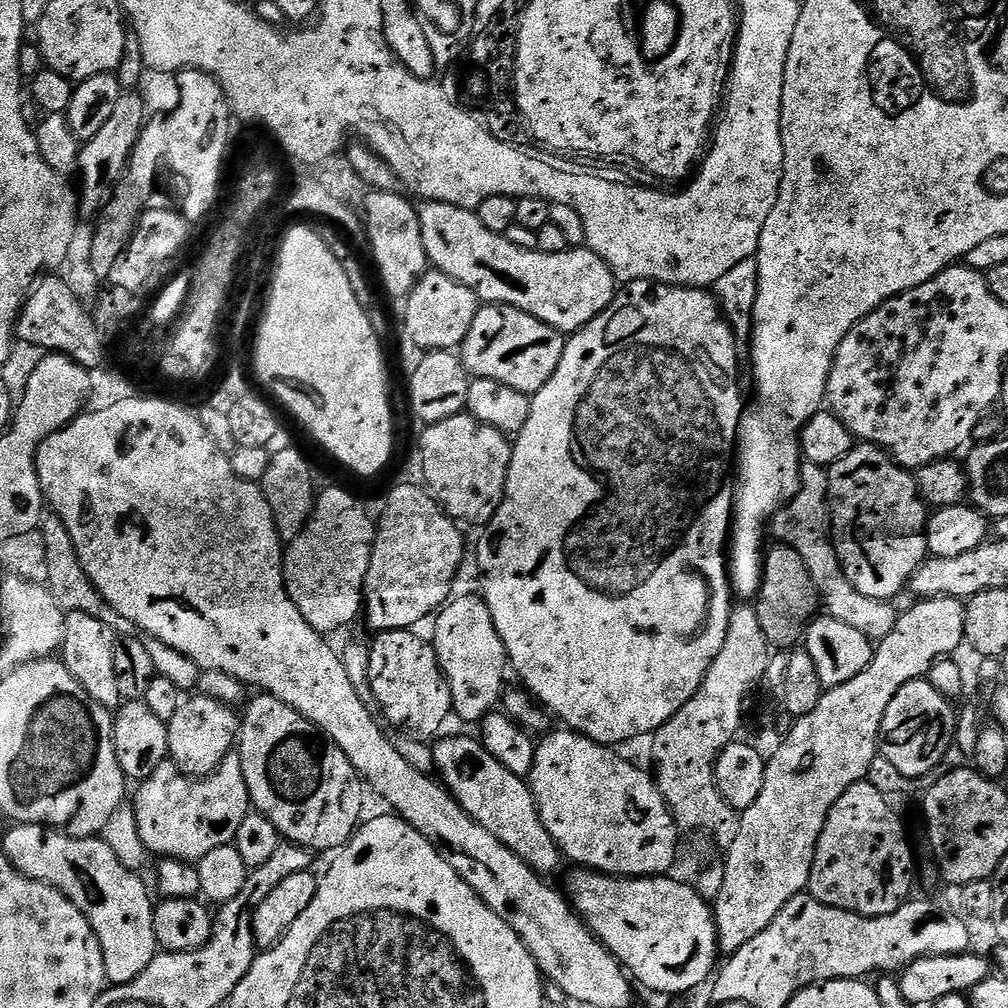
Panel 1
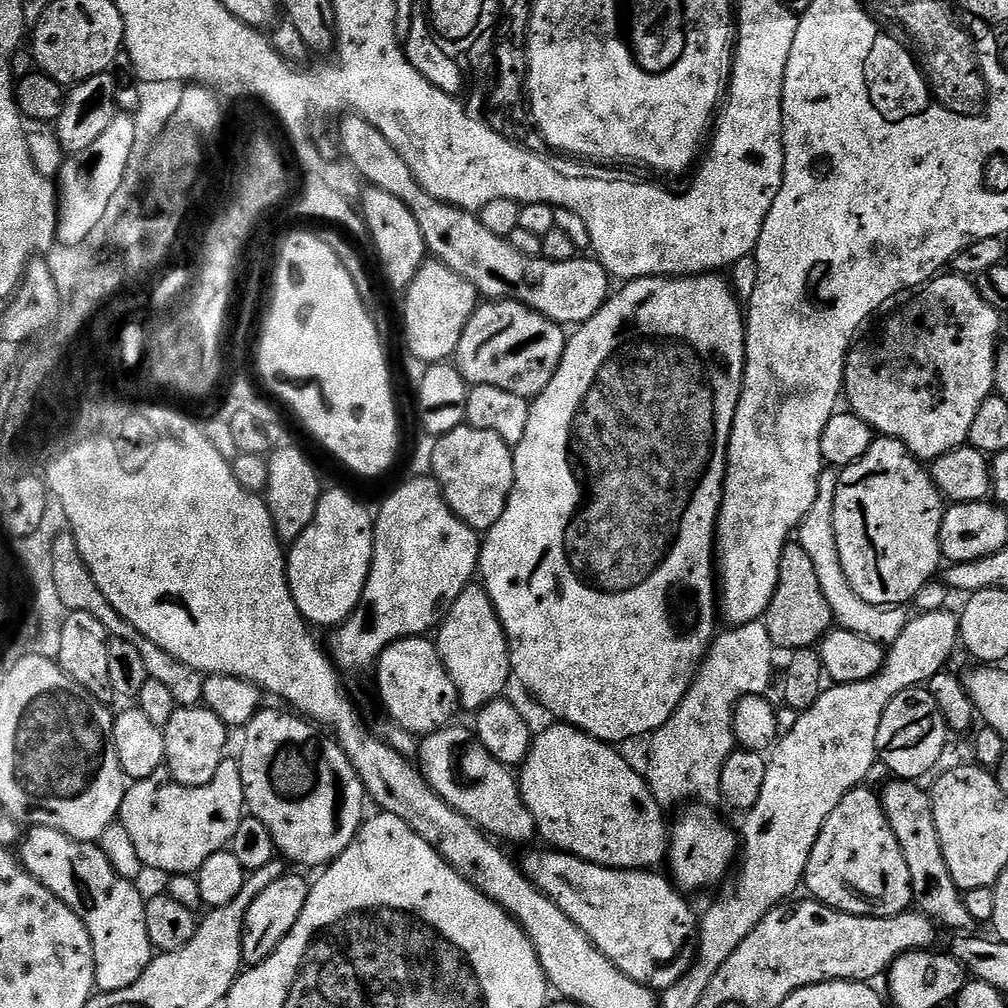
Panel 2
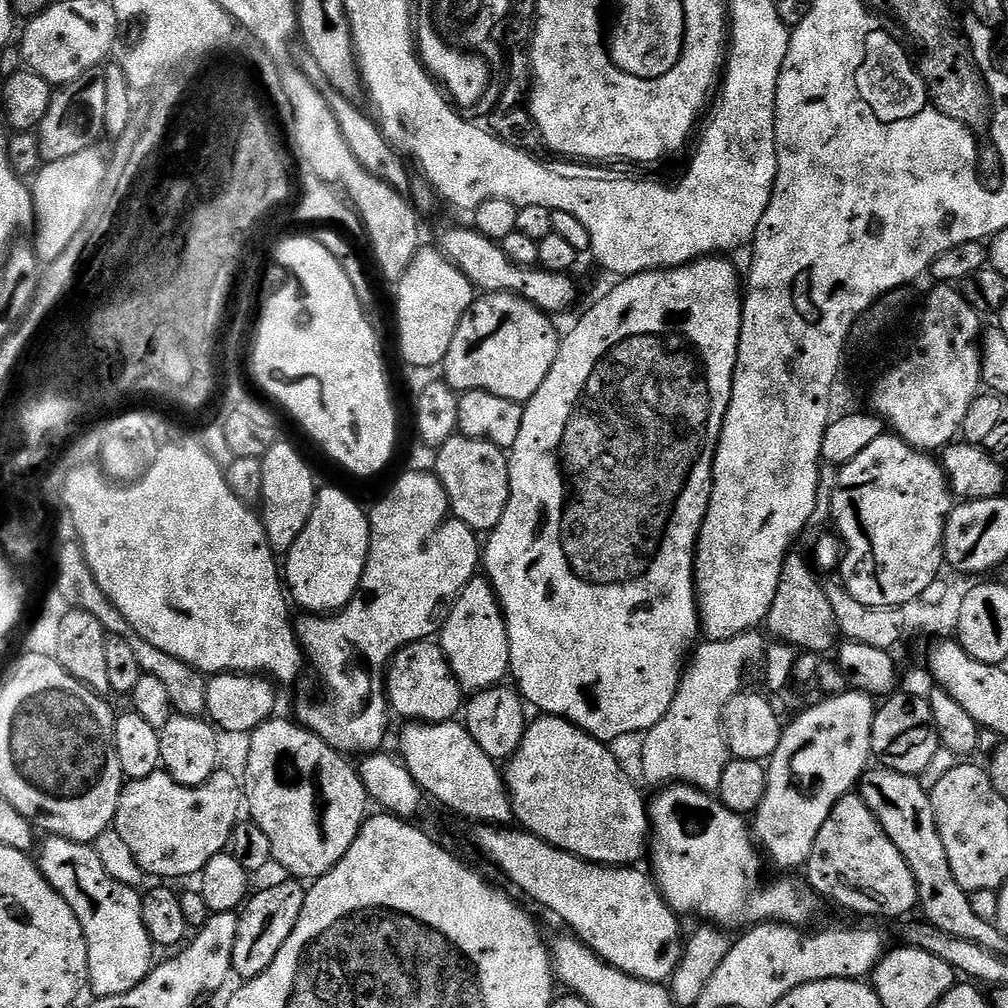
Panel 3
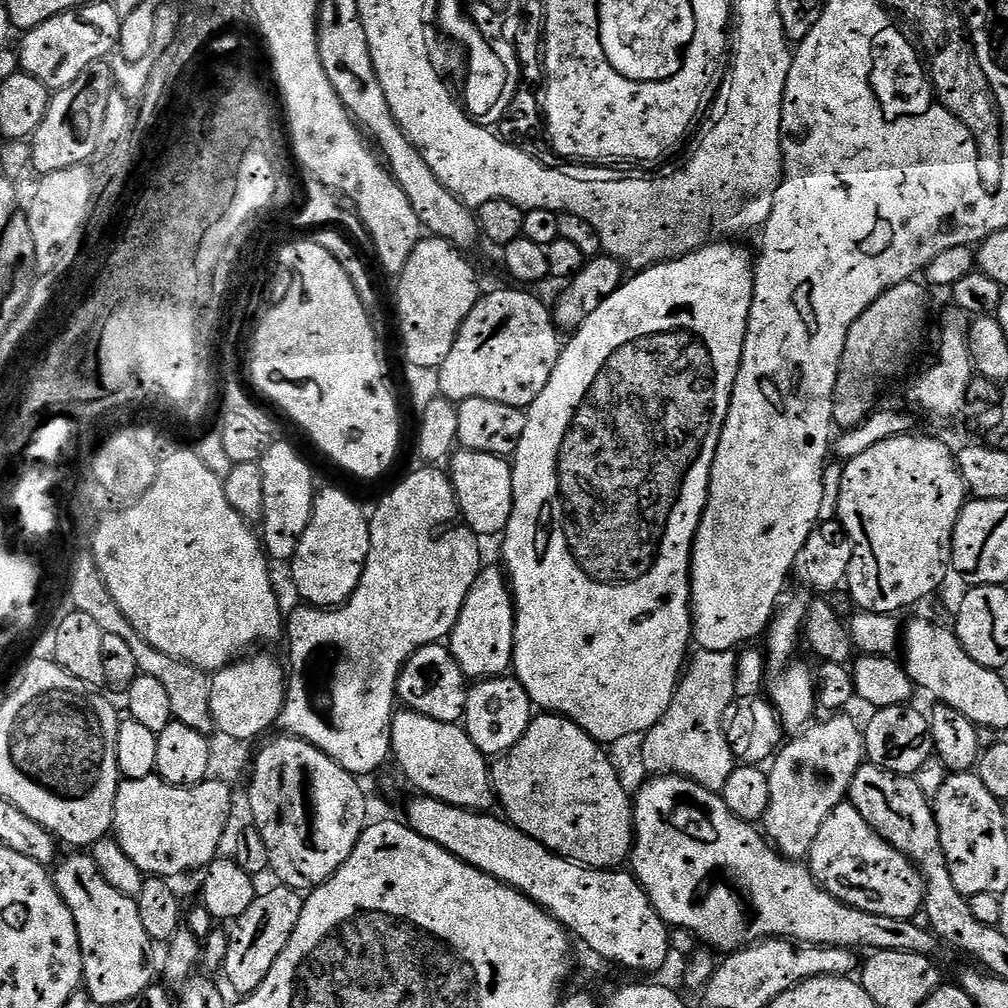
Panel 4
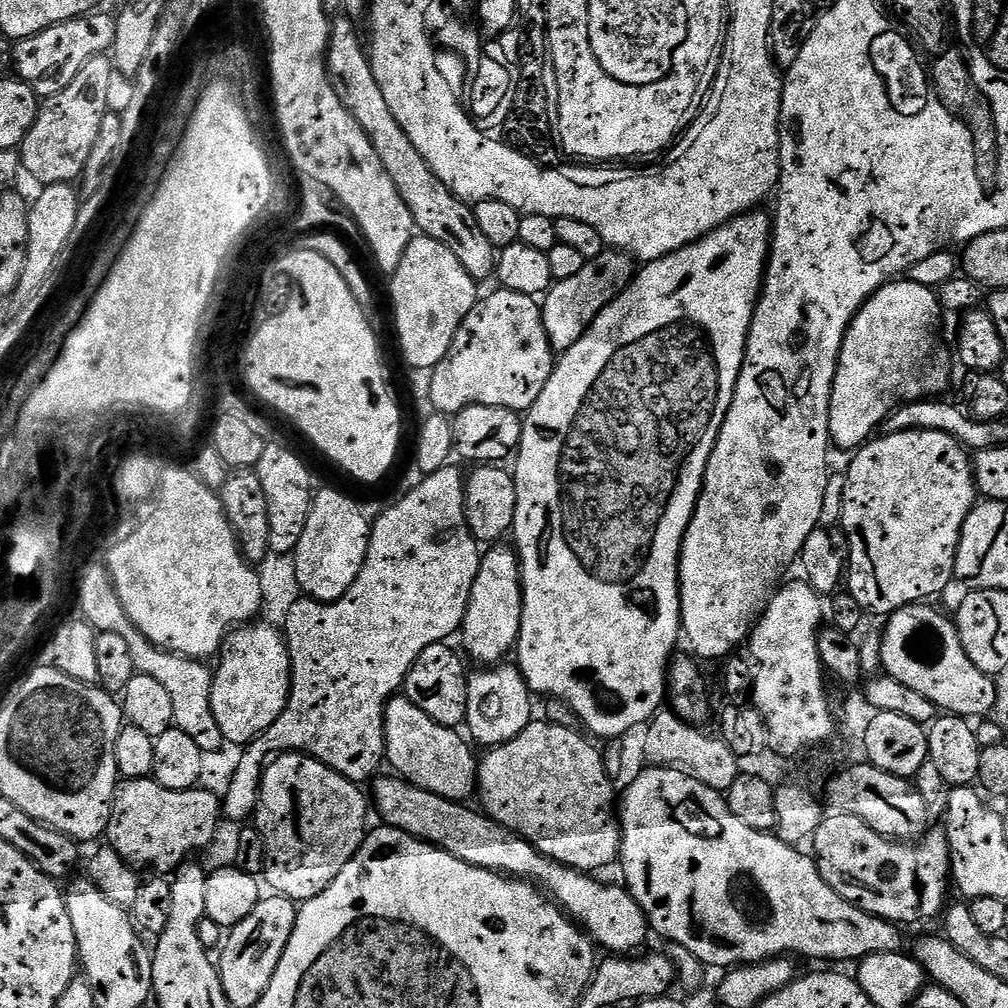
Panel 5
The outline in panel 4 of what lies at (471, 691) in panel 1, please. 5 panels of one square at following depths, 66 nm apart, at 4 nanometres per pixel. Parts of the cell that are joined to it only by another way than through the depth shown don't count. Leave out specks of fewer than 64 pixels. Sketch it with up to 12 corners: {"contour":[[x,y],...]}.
{"contour":[[481,567],[450,637],[469,681],[512,668],[516,606]]}

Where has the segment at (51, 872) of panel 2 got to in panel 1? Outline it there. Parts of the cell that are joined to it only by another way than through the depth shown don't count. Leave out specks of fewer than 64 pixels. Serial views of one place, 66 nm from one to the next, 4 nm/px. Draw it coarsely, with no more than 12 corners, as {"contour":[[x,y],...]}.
{"contour":[[16,824],[2,851],[87,918],[109,985],[158,954],[154,900],[96,836]]}

